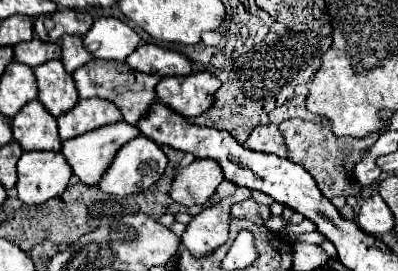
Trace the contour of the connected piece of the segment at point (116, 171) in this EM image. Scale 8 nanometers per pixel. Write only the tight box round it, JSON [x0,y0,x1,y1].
[99,134,167,196]

